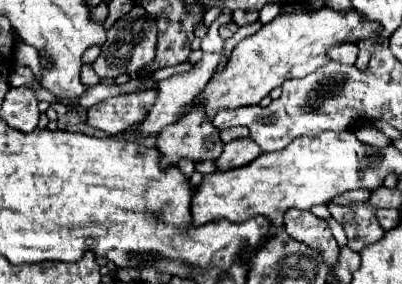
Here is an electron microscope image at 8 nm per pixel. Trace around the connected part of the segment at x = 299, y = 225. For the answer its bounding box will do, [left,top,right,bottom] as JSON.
[285,208,339,268]

